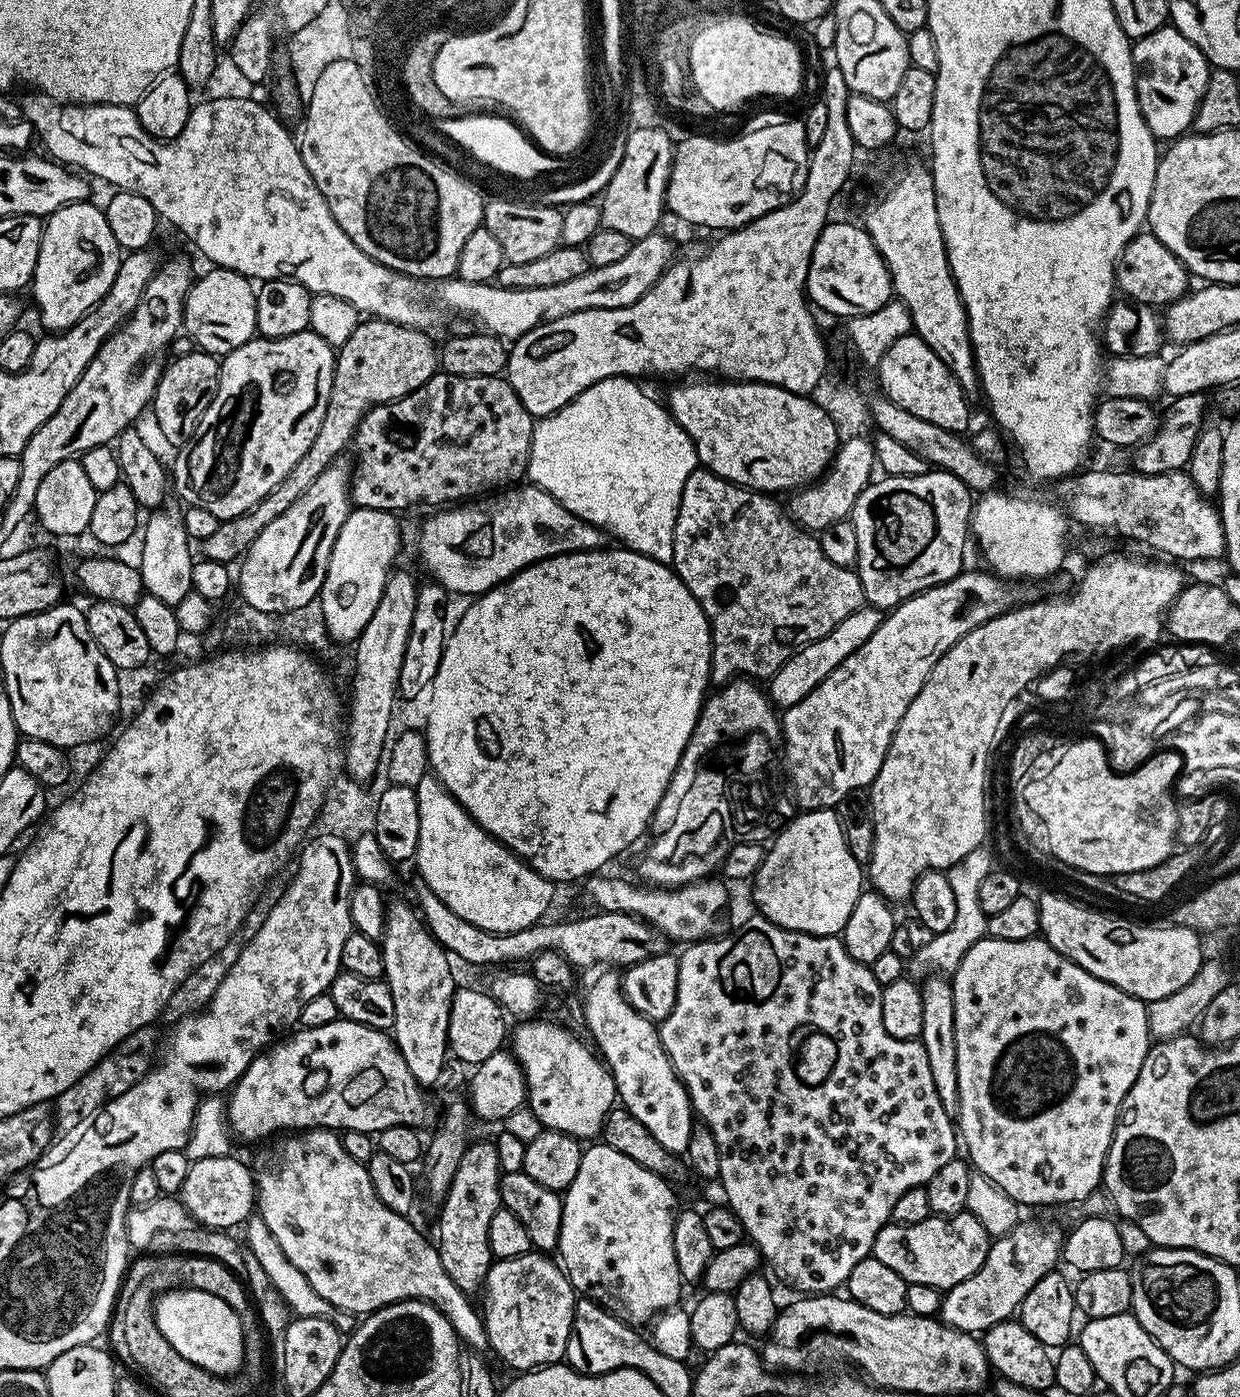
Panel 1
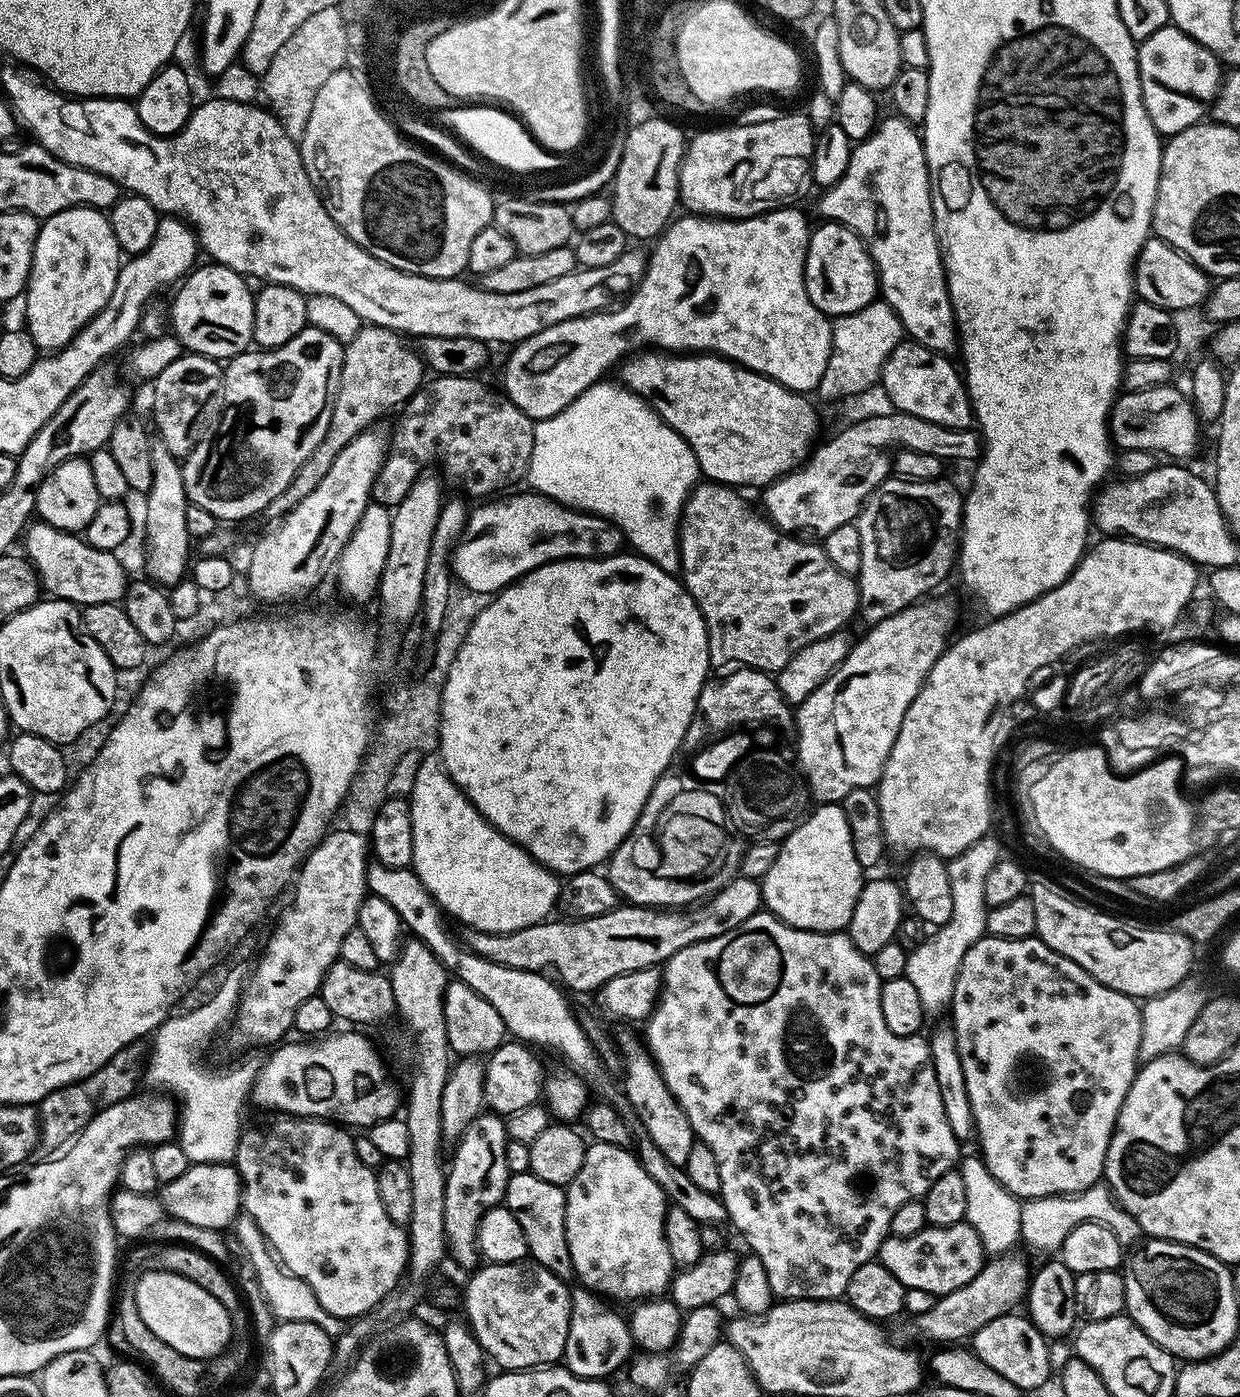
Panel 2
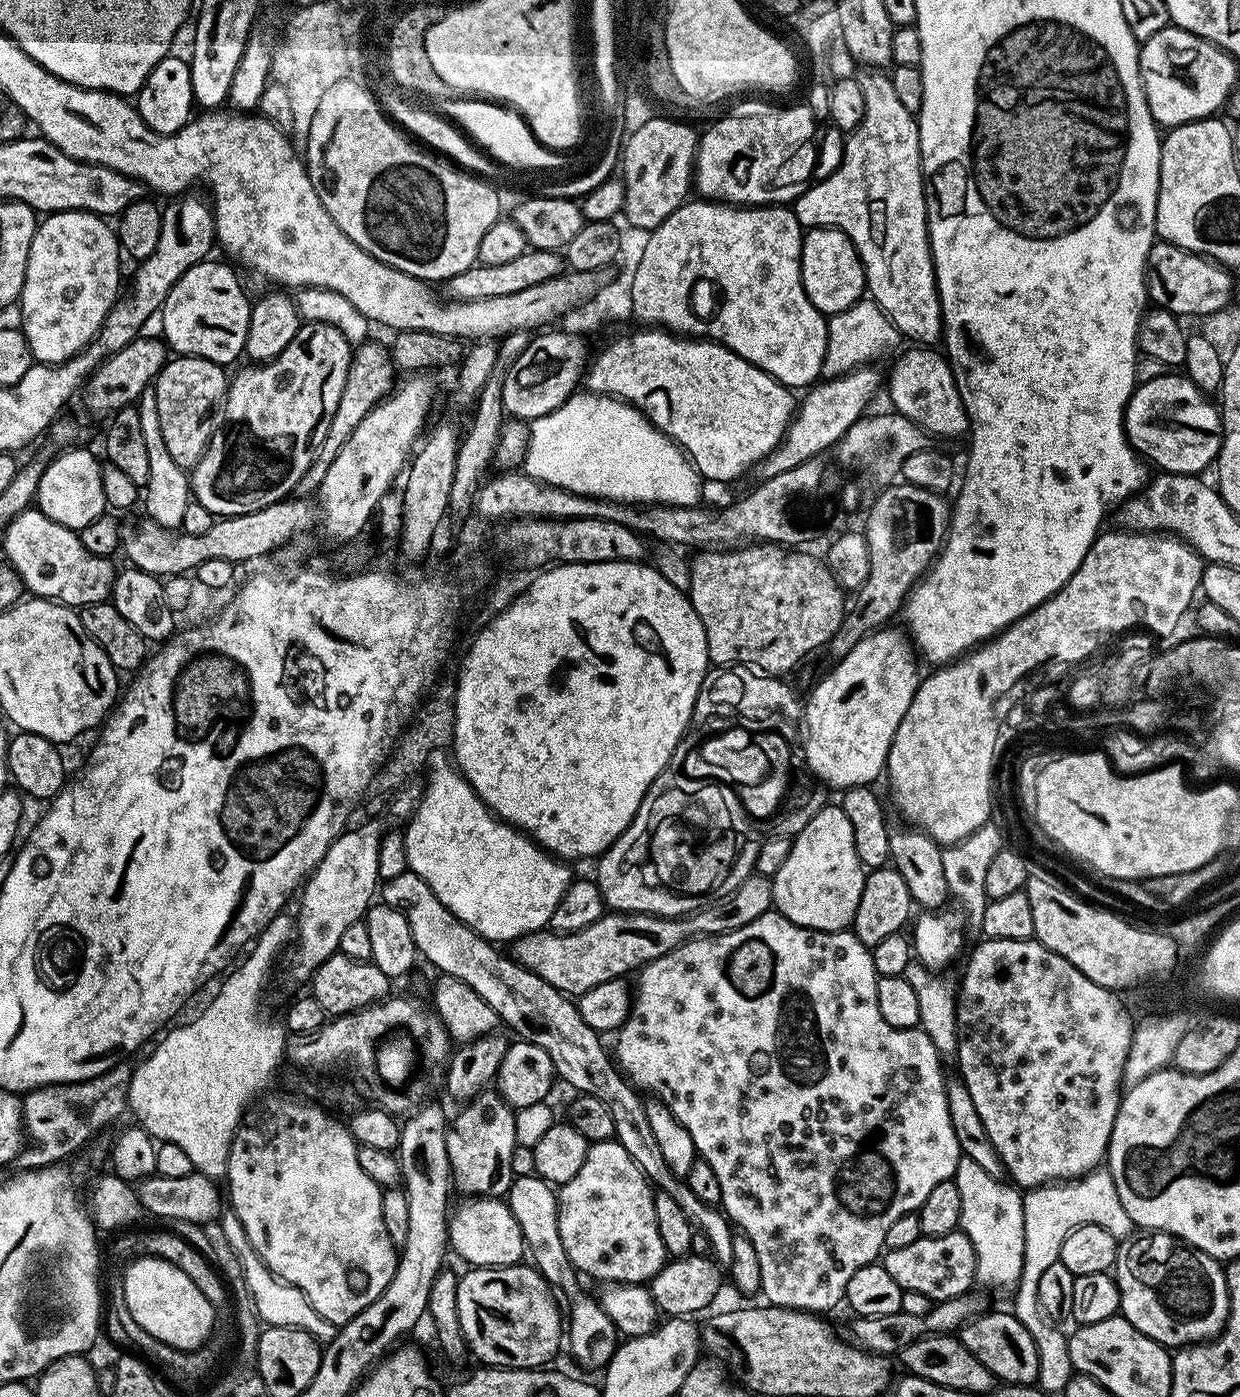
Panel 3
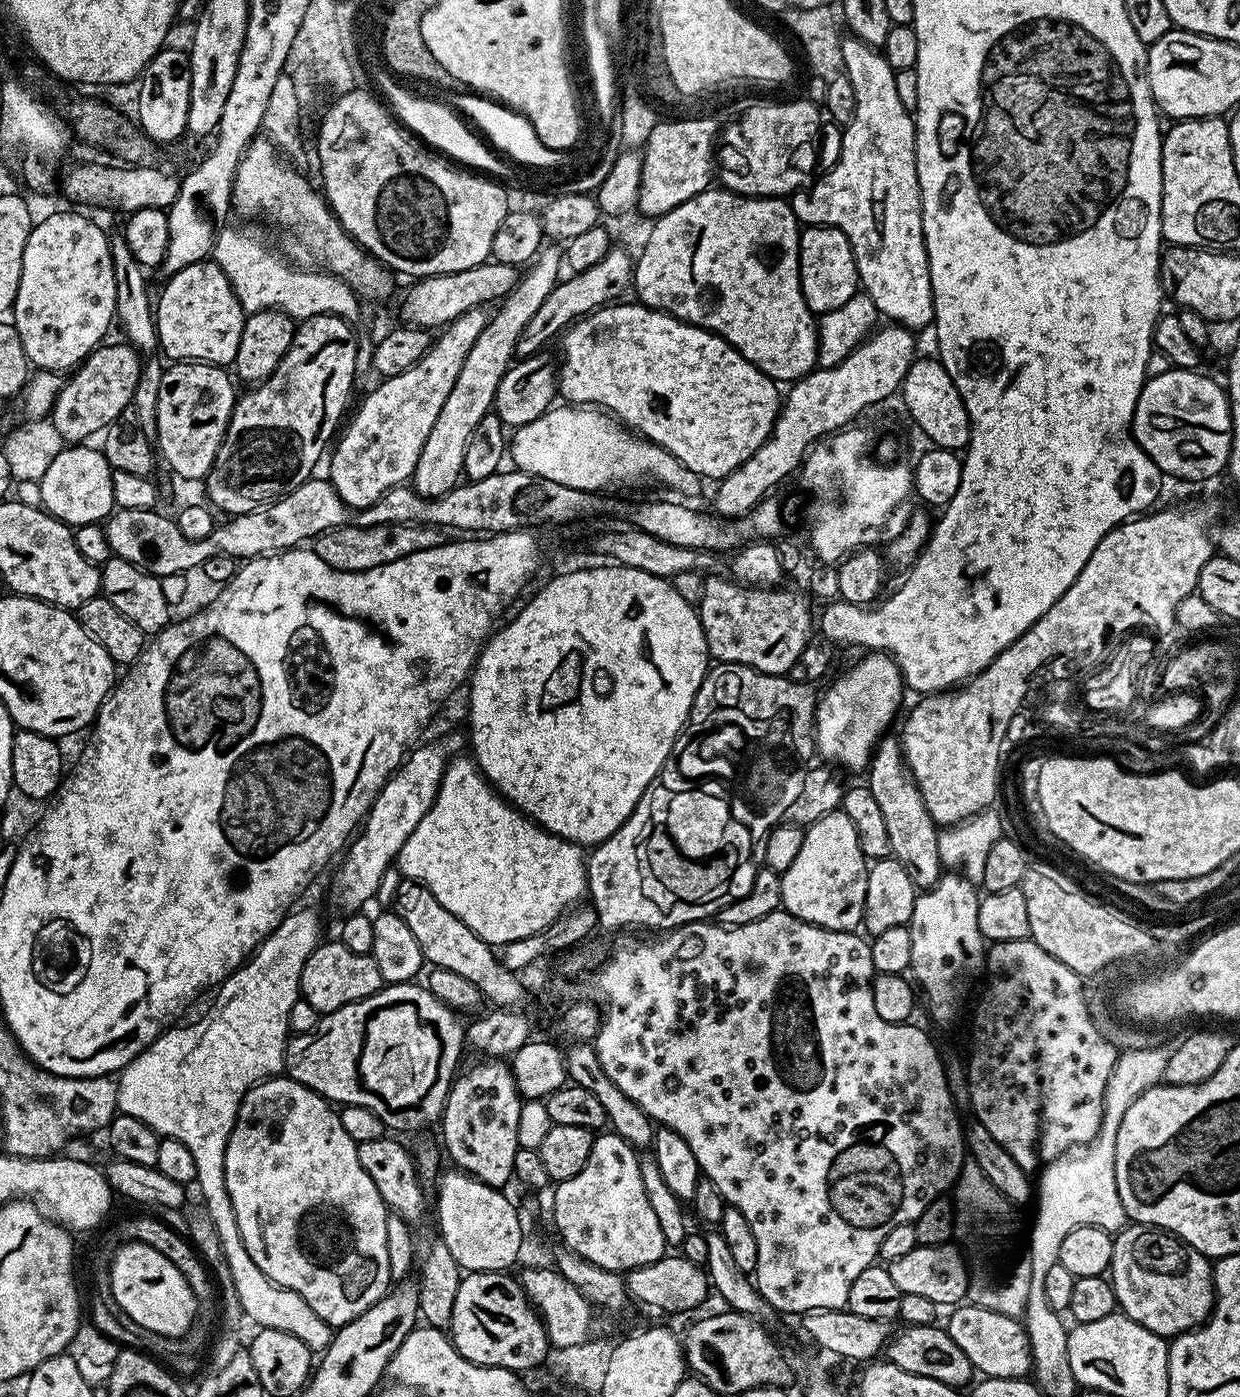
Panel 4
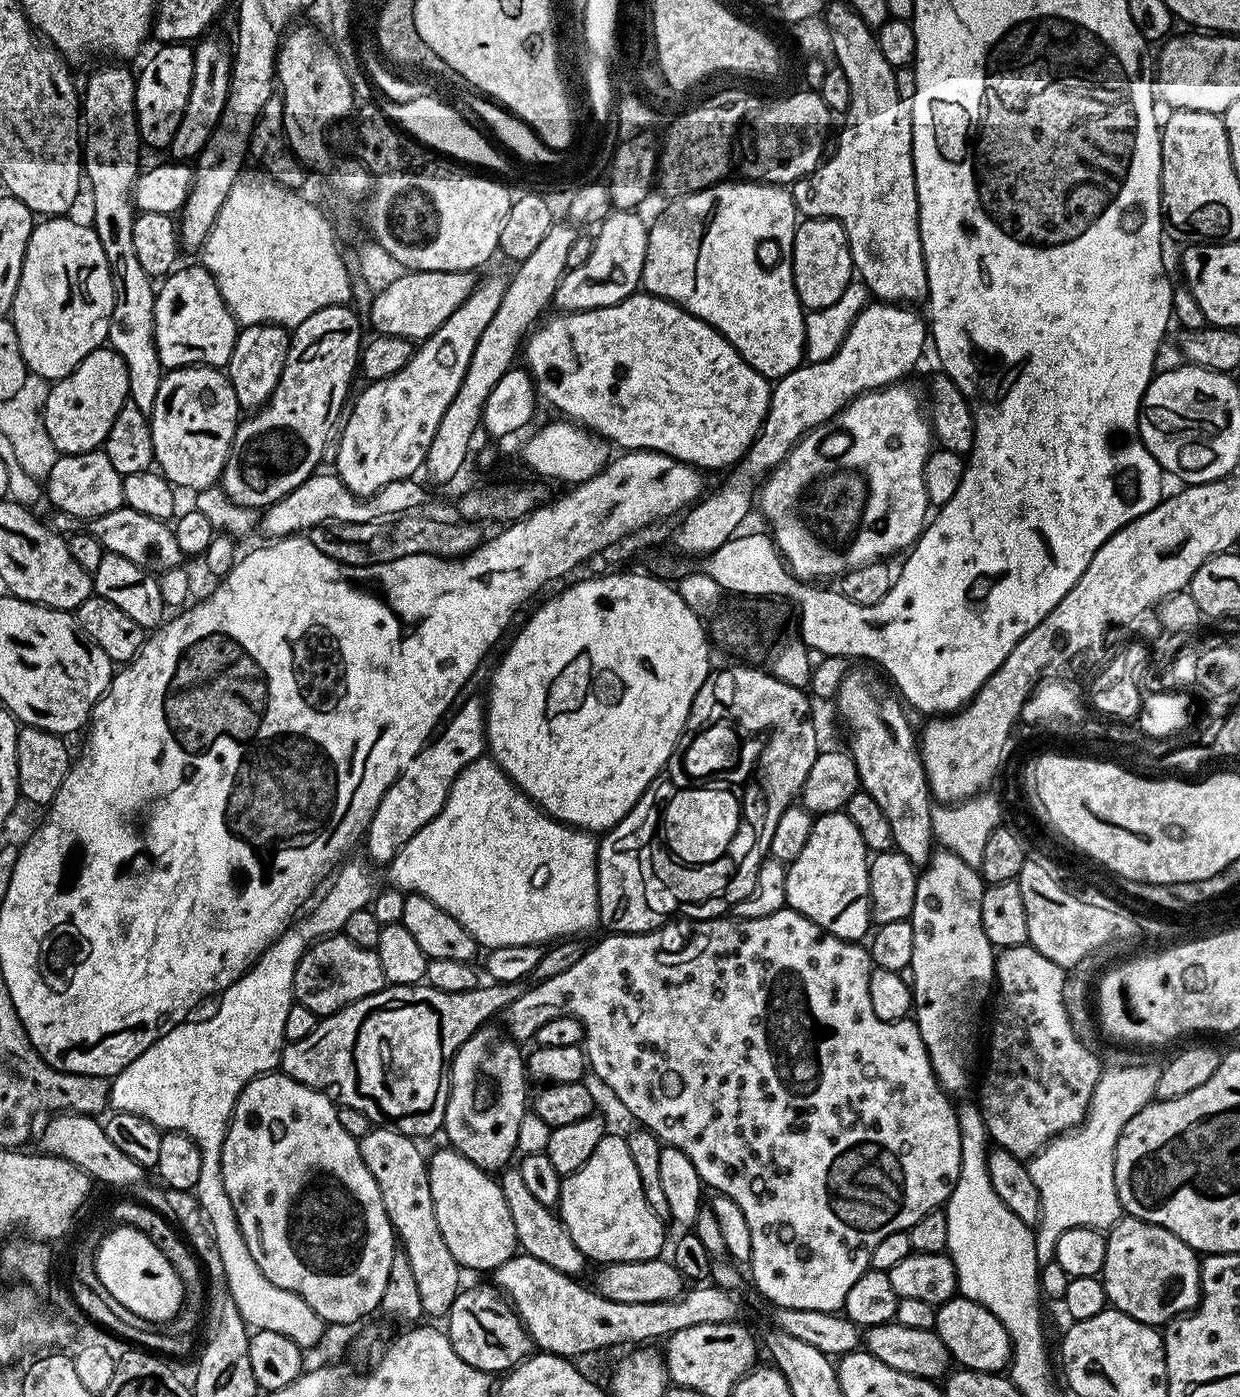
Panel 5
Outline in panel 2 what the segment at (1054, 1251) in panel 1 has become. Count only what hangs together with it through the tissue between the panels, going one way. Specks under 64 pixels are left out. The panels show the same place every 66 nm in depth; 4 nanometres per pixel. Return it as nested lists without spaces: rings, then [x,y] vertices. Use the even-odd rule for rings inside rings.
[[[1013,1250],[989,1259],[979,1274],[966,1282],[966,1286],[958,1286],[958,1290],[950,1290],[950,1294],[937,1298],[934,1306],[926,1310],[926,1314],[905,1315],[897,1319],[891,1325],[892,1332],[890,1328],[892,1341],[907,1345],[912,1342],[908,1340],[926,1336],[930,1340],[937,1340],[937,1345],[956,1346],[967,1341],[994,1318],[1011,1313],[1016,1308],[1015,1304],[1025,1299],[1030,1279],[1030,1268],[1024,1265],[1024,1260],[1018,1253],[1019,1251]]]

